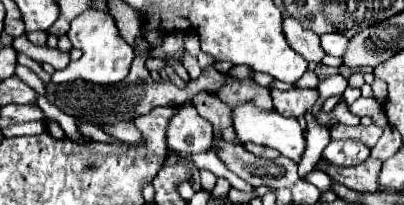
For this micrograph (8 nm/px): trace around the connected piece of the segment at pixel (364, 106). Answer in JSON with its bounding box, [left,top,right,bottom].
[350,96,388,128]

